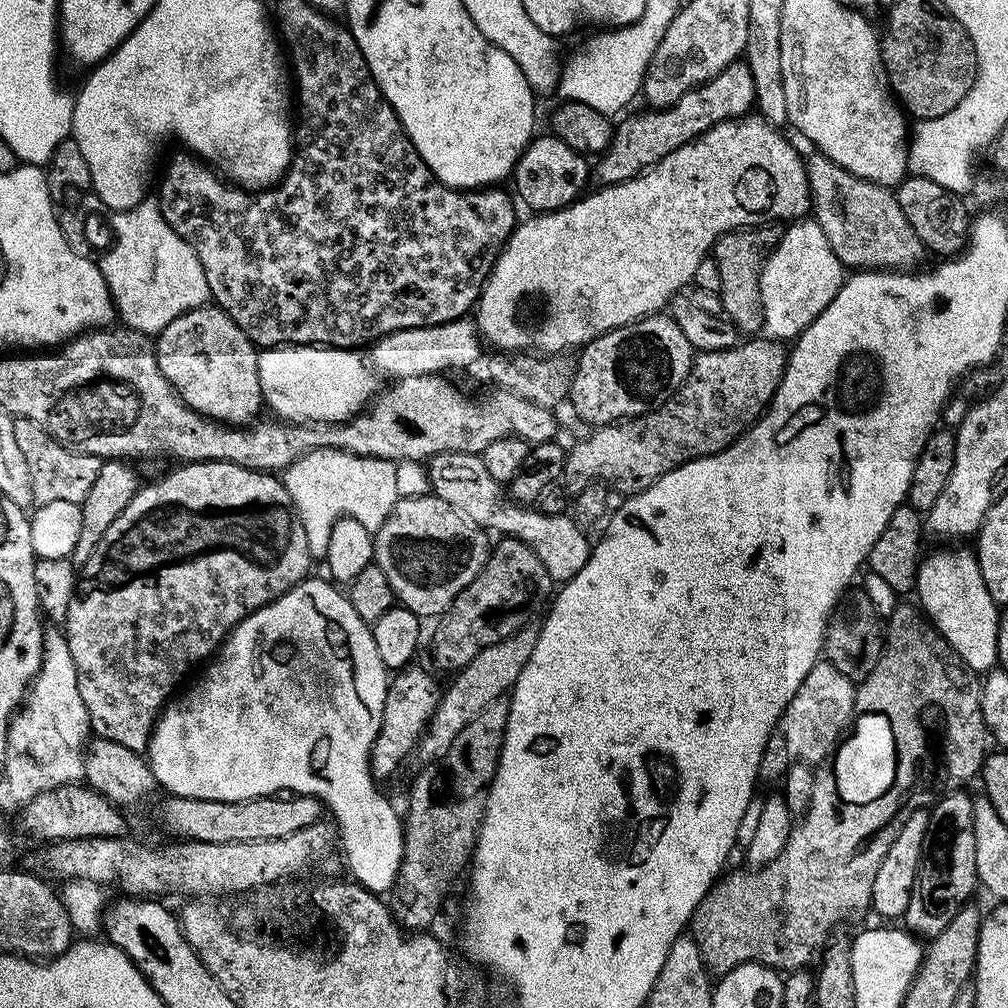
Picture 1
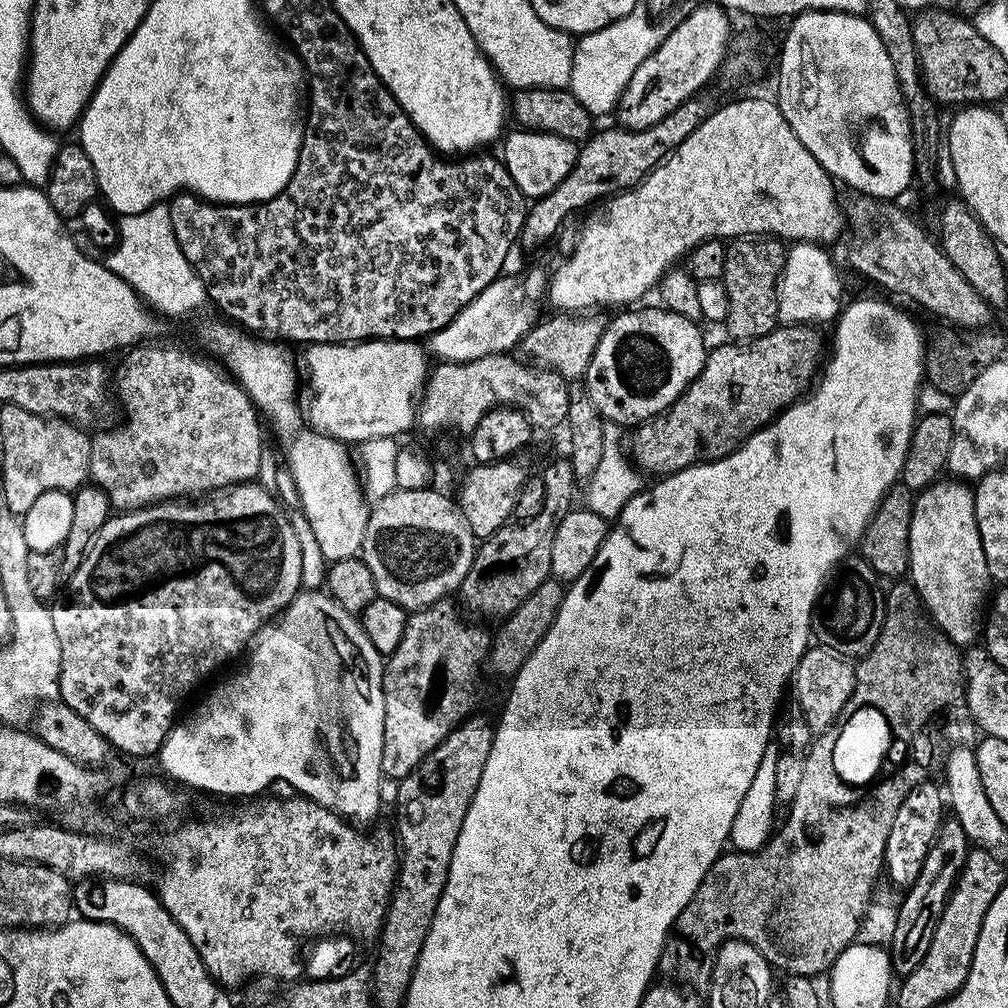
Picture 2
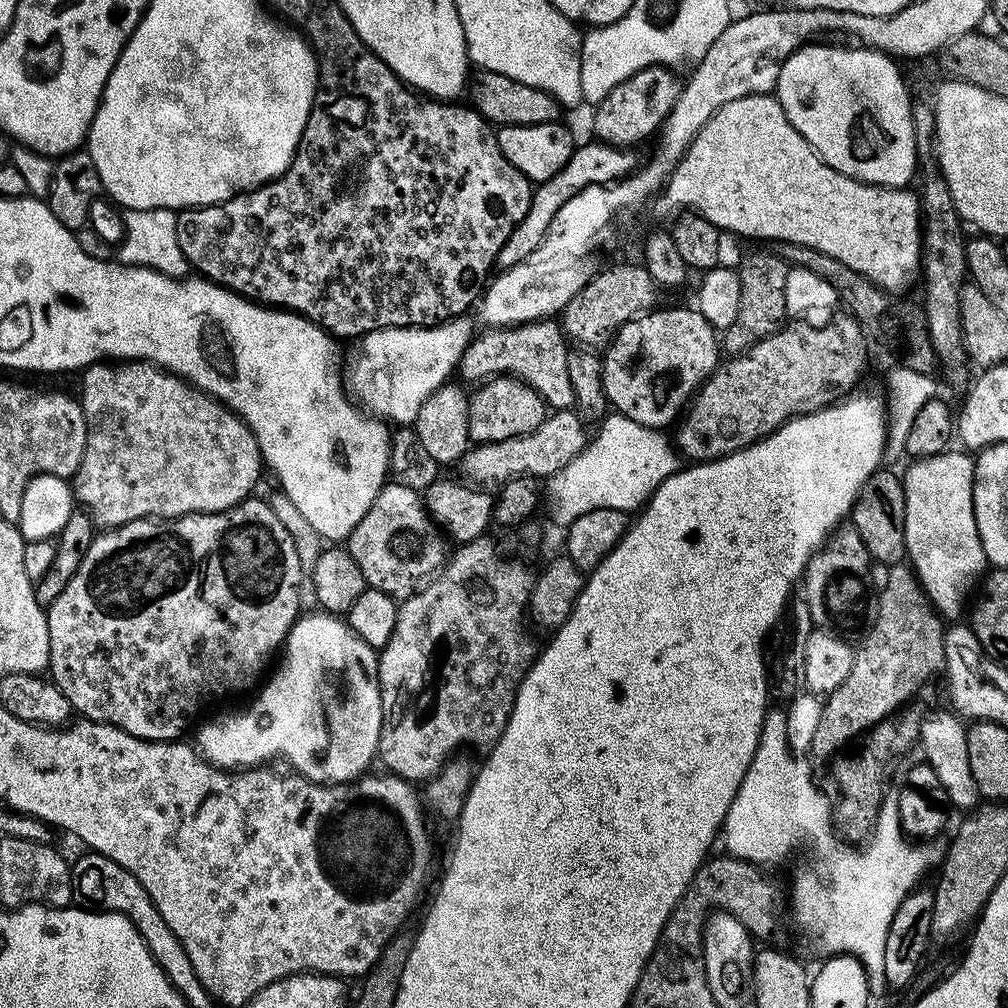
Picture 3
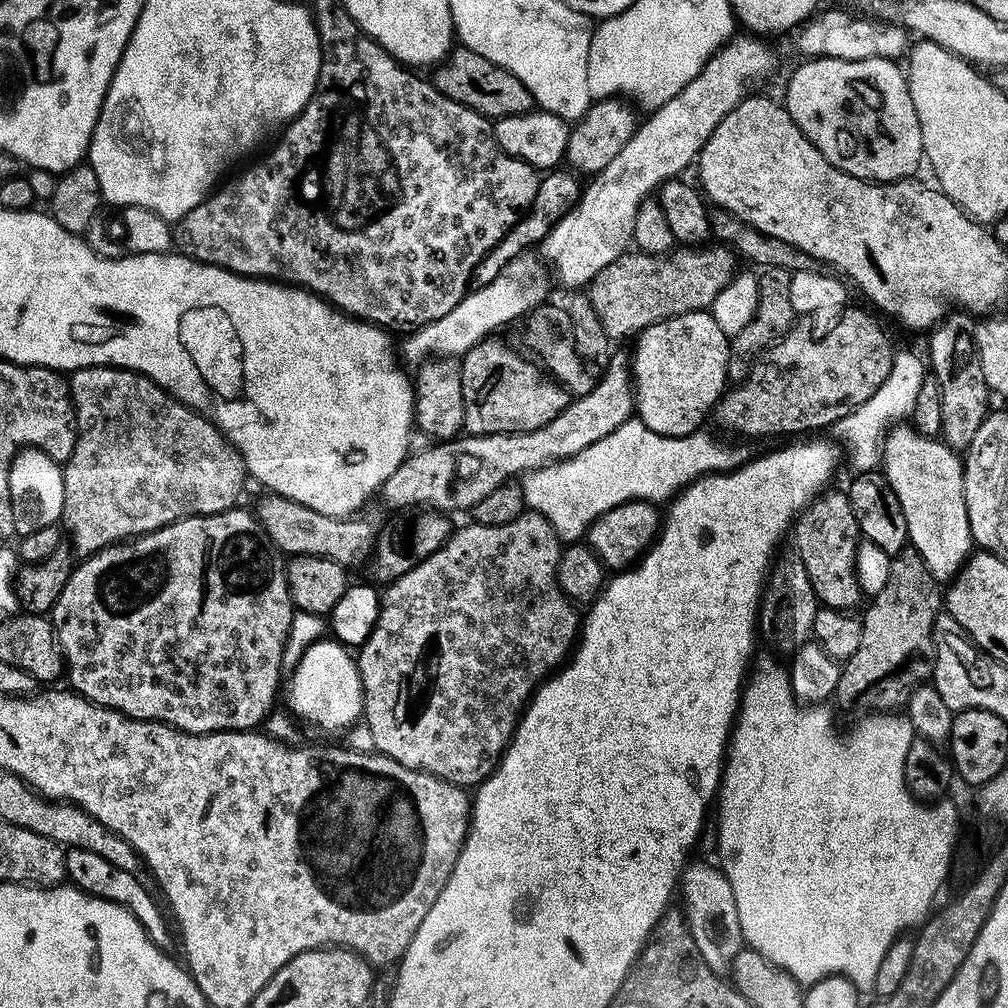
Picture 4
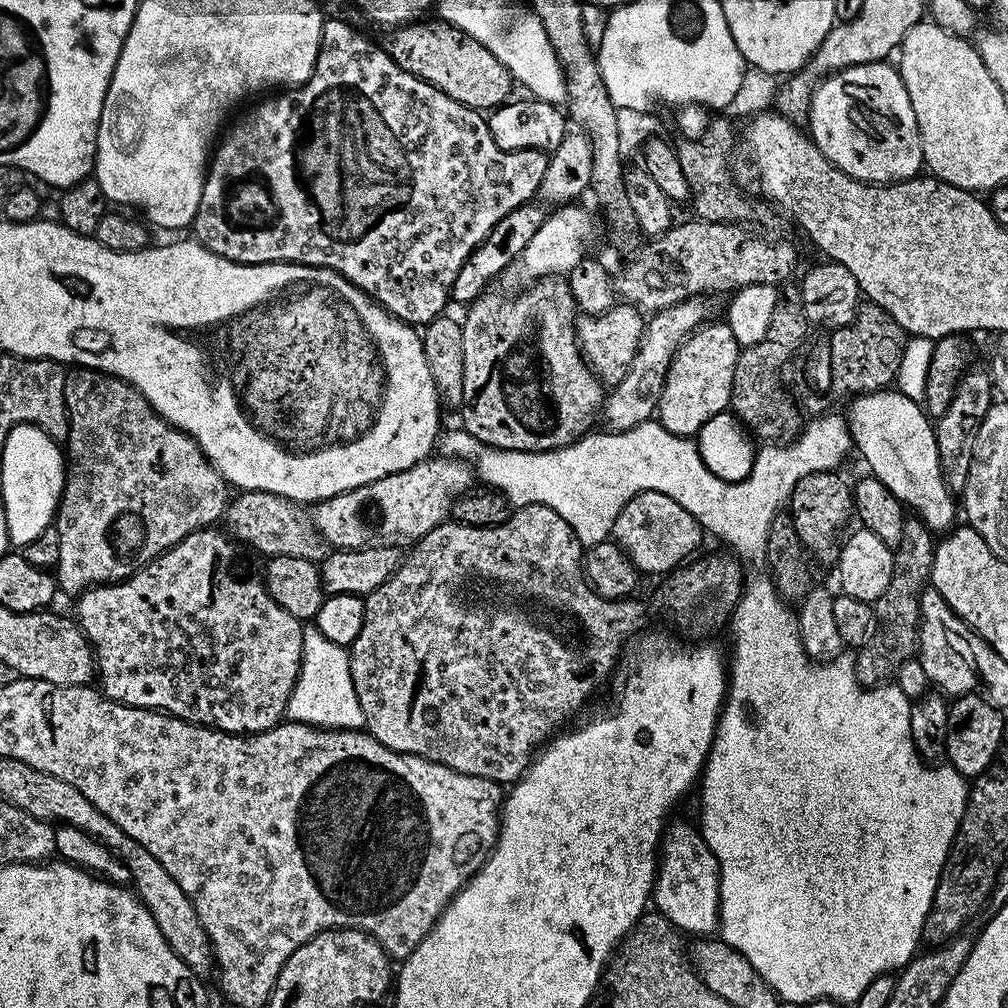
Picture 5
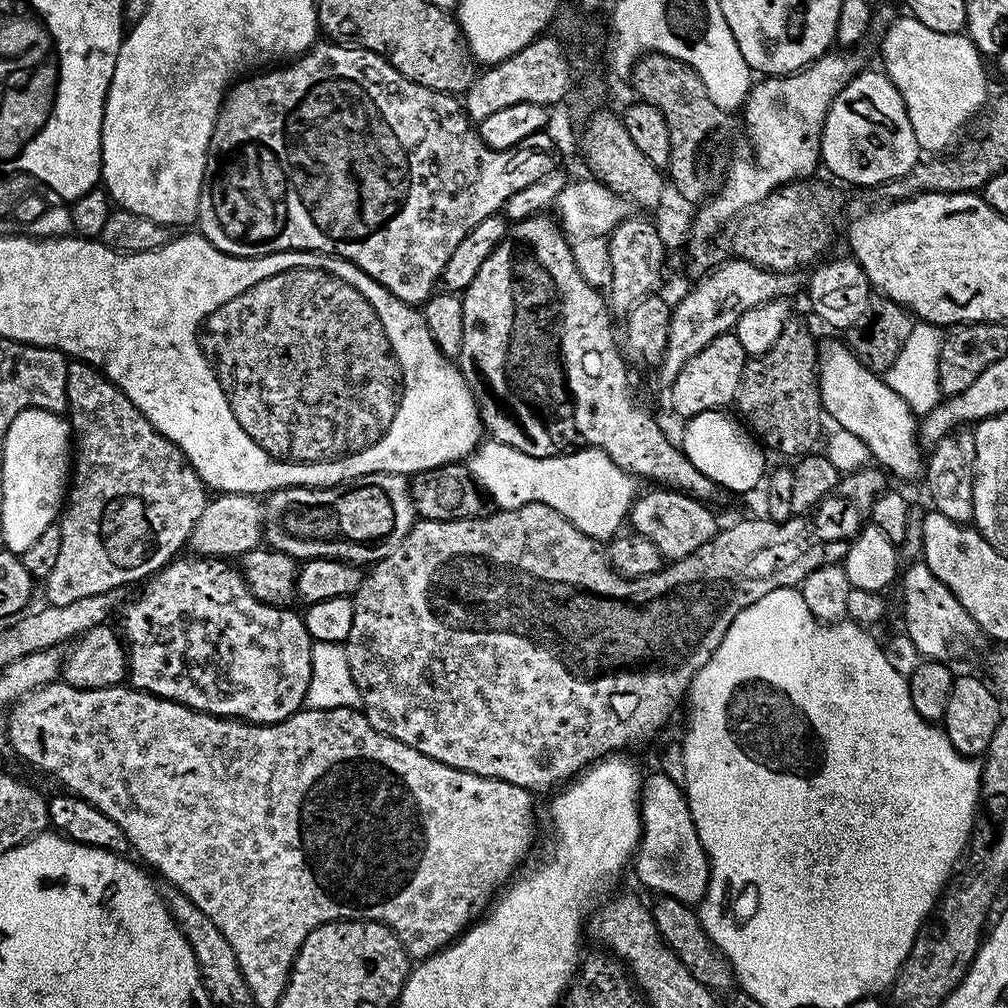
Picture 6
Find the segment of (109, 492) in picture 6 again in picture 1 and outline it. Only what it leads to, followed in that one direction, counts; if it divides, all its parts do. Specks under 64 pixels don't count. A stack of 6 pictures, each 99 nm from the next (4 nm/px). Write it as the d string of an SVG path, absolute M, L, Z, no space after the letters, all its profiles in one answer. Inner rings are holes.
M215 306L190 309L166 325L154 343L158 370L199 416L229 426L248 426L259 417L264 395L258 382L258 348L230 314Z

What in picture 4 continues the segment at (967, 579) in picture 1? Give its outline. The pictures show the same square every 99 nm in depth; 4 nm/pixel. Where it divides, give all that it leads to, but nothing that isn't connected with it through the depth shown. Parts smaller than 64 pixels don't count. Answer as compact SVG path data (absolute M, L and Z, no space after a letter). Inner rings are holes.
M911 426L902 427L893 427L884 437L882 471L902 502L911 547L922 554L937 582L951 582L974 551L966 514L964 461L943 439L924 436Z

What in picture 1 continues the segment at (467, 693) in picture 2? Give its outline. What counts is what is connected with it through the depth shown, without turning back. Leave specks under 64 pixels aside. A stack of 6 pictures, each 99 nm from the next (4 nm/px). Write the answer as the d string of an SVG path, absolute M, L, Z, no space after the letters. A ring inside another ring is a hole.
M409 666L399 669L388 681L388 693L386 694L386 702L382 710L382 722L380 729L376 735L376 741L372 747L372 759L370 767L373 777L377 781L383 782L387 776L392 776L400 768L400 763L407 758L408 755L417 751L420 743L420 737L428 730L429 724L432 722L432 716L436 712L436 707L440 705L440 697L442 695L441 685L436 685L436 680L424 668L416 668L417 666Z

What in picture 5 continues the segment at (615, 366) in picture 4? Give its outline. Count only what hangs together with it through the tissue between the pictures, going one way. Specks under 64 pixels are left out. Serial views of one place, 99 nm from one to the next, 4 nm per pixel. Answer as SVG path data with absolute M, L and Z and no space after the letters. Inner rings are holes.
M691 296L689 300L678 302L666 310L655 313L645 323L644 337L640 339L638 350L630 362L624 377L607 393L602 405L602 420L613 432L625 432L637 428L657 415L660 394L664 389L664 379L672 359L685 336L692 335L701 324L705 323L708 312L707 299L704 296ZM433 455L427 460L419 460L401 472L378 478L373 484L358 486L349 492L338 494L329 500L321 500L311 509L312 526L319 532L325 544L337 548L377 548L385 542L408 540L415 542L449 519L453 500L464 495L473 487L474 472L465 461L455 456Z

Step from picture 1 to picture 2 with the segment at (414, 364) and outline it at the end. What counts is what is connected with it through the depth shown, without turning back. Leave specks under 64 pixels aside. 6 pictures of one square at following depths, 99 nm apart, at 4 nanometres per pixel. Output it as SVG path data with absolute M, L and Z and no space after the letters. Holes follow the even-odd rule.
M532 268L524 280L515 280L509 274L501 275L493 284L486 286L478 298L474 298L442 330L432 333L430 352L441 361L473 360L486 354L511 353L520 339L537 323L536 303L546 296L549 277L540 268Z

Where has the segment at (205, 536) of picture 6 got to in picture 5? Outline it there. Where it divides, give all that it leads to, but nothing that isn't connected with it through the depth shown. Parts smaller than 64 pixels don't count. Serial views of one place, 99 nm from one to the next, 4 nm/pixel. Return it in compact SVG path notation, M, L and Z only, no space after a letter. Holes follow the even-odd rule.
M241 491L228 501L226 509L227 531L253 553L261 552L264 558L289 556L317 562L328 555L330 548L312 526L309 513L295 500L269 492Z

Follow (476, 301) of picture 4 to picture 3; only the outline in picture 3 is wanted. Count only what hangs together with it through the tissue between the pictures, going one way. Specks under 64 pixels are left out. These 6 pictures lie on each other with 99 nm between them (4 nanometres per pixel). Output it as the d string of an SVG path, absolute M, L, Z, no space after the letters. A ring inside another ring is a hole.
M467 315L456 316L453 320L435 324L432 328L379 328L365 334L359 341L360 349L357 350L356 357L349 364L347 361L342 372L342 379L351 399L357 405L367 409L371 415L385 422L391 422L396 426L411 425L415 421L422 402L426 402L426 398L434 390L449 383L451 376L448 375L451 372L453 375L457 371L462 354L474 339L472 324L468 319Z

